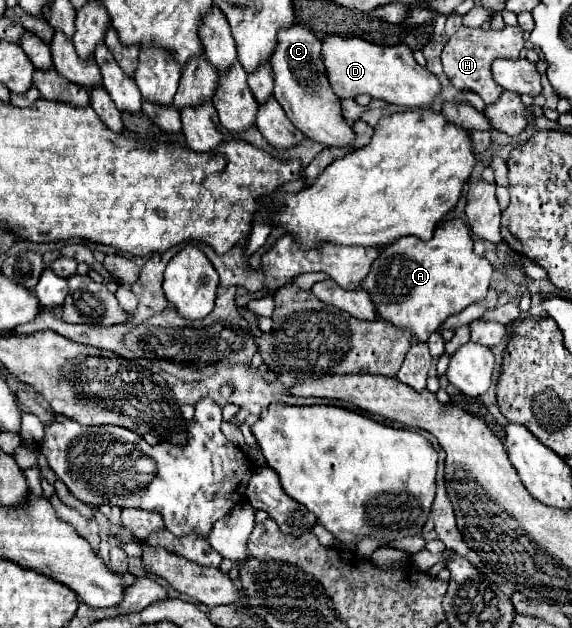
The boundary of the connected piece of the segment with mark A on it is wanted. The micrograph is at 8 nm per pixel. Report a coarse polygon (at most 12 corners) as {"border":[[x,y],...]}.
{"border":[[470,228],[384,246],[360,288],[426,342],[480,302],[492,264]]}

